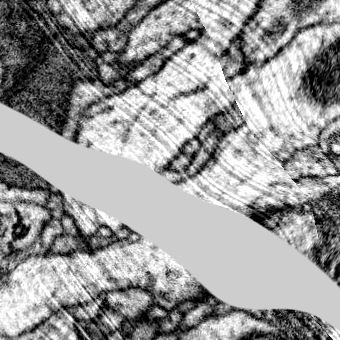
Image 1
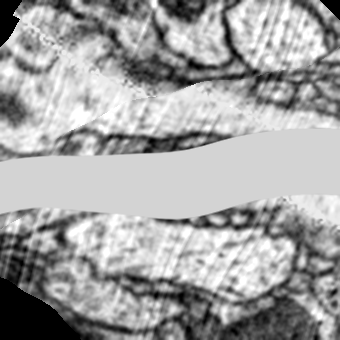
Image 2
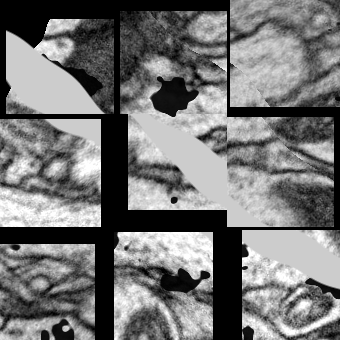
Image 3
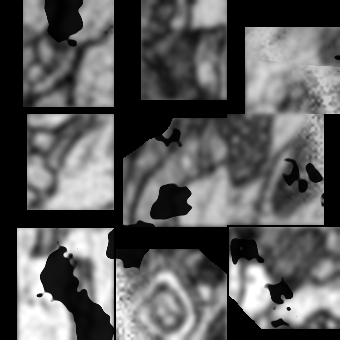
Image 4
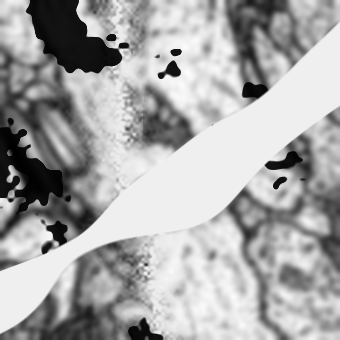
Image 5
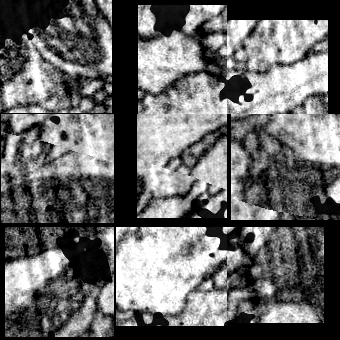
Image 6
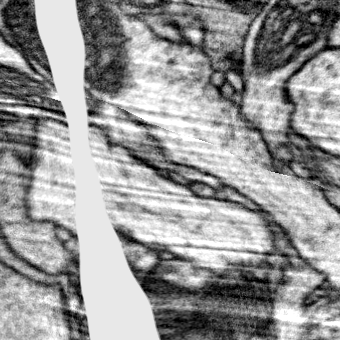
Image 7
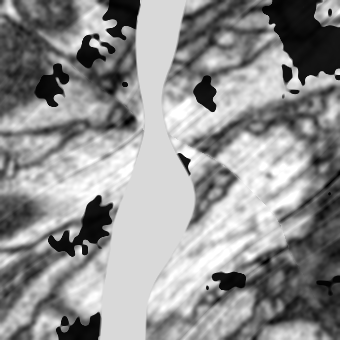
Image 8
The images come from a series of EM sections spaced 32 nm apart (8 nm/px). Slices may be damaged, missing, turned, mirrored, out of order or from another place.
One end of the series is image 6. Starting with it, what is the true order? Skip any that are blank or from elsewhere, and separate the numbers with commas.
6, 7, 4, 3, 8, 1, 2, 5

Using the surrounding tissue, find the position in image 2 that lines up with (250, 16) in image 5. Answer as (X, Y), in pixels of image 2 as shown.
(198, 309)

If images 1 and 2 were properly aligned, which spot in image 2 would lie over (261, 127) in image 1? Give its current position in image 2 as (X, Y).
(91, 110)

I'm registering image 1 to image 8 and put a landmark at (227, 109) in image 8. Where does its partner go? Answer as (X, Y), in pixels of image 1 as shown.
(125, 253)

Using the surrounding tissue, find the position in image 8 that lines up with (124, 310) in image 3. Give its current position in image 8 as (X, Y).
(94, 22)

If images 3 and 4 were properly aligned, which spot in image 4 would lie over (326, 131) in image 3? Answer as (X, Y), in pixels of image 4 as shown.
(260, 127)

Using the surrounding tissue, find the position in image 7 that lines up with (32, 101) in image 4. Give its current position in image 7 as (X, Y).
(331, 183)

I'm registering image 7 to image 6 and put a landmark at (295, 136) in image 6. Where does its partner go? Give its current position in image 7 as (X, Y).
(285, 290)

